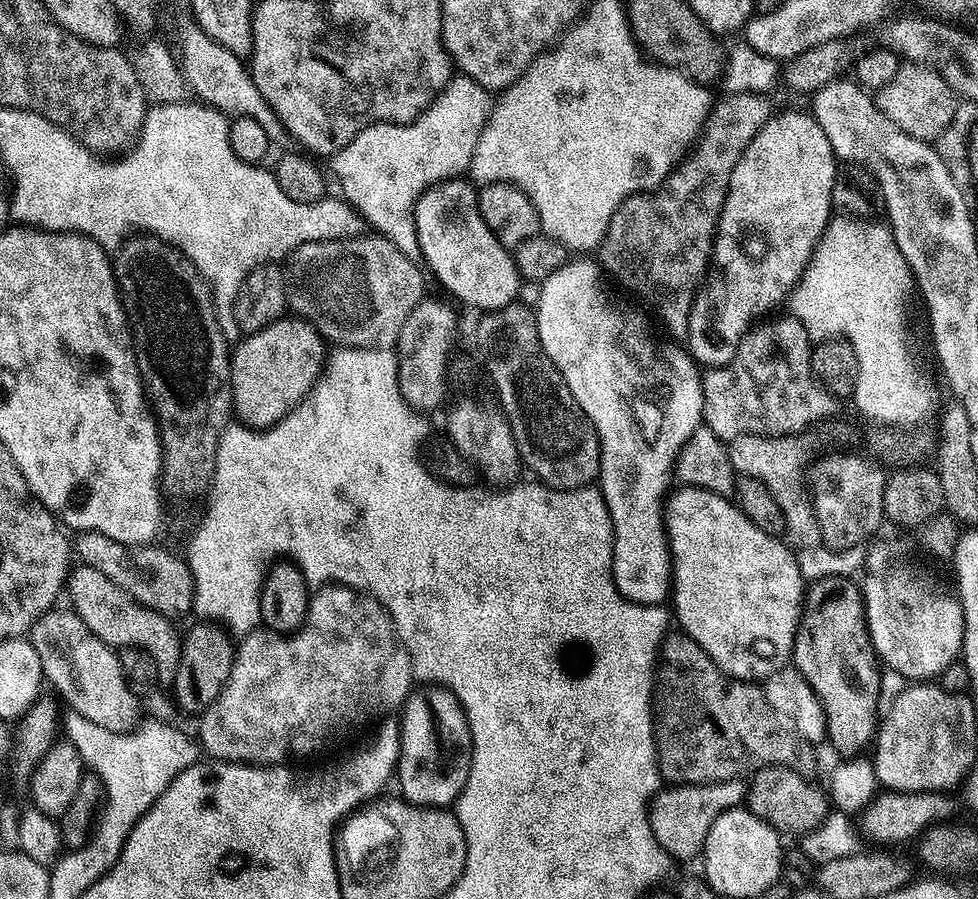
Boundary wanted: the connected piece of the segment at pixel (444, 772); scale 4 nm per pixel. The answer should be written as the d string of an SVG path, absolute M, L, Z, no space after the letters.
M424 686L419 690L413 691L408 699L402 705L402 713L404 717L399 717L400 726L400 763L398 765L398 780L400 776L400 792L399 795L407 800L410 804L419 804L422 808L442 808L447 809L449 806L455 805L457 796L466 786L466 778L468 771L474 759L474 737L470 734L470 726L468 725L468 715L462 710L462 706L458 702L458 698L453 692L439 686Z

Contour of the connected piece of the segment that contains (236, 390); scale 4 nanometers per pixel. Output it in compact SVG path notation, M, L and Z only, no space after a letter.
M288 319L275 320L262 330L247 333L231 349L234 416L247 427L257 430L273 428L311 393L324 370L324 337L308 320Z

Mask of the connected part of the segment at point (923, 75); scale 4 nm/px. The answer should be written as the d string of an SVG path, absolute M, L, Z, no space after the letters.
M911 62L901 63L900 69L886 86L875 89L874 99L878 110L898 126L898 130L906 130L910 138L918 138L936 142L939 135L954 118L958 97L951 86L934 69L925 64Z

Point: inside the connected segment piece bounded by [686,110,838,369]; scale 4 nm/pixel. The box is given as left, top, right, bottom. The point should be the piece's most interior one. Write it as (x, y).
(779, 200)

